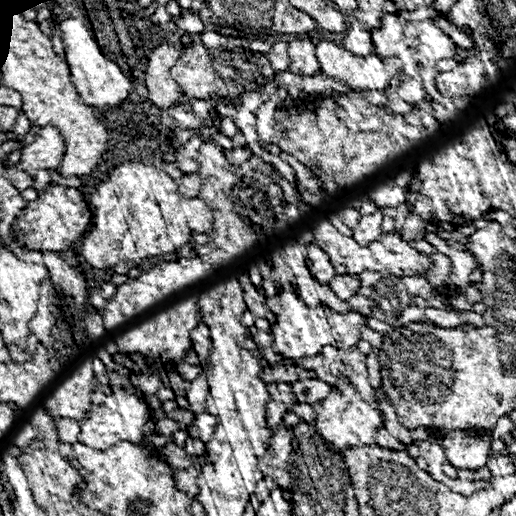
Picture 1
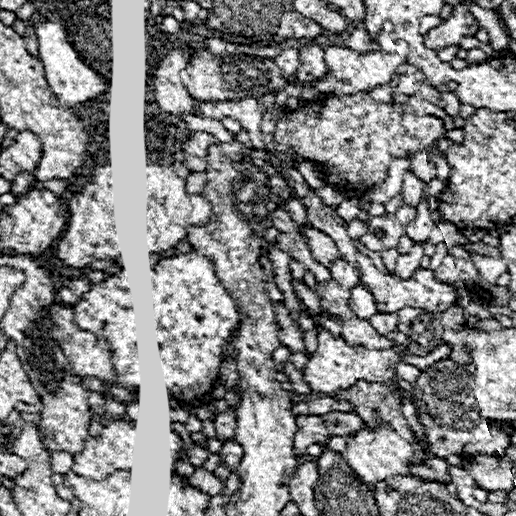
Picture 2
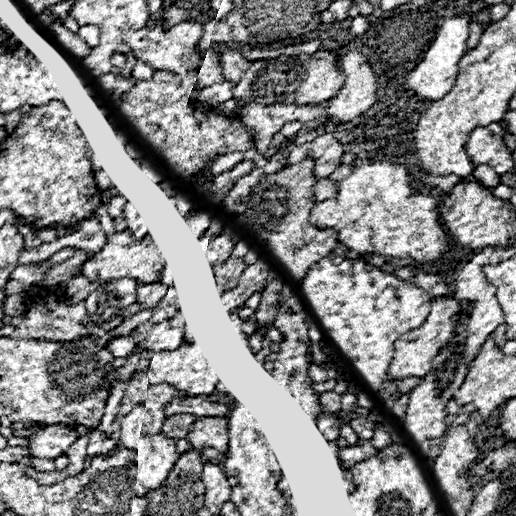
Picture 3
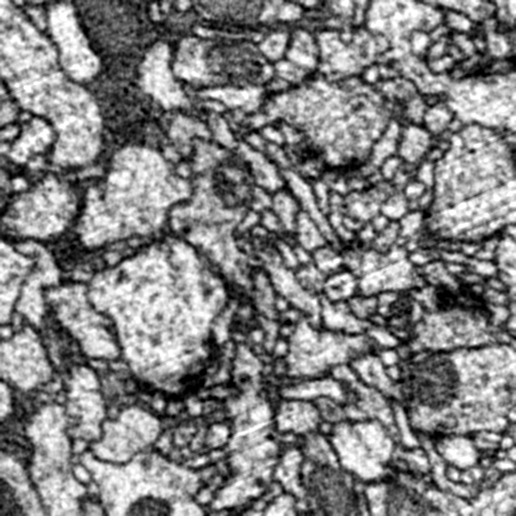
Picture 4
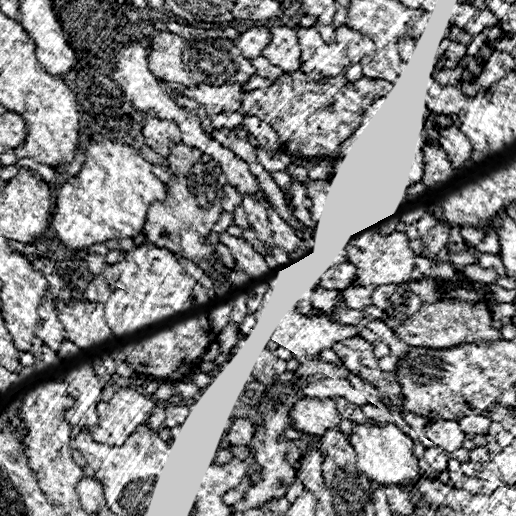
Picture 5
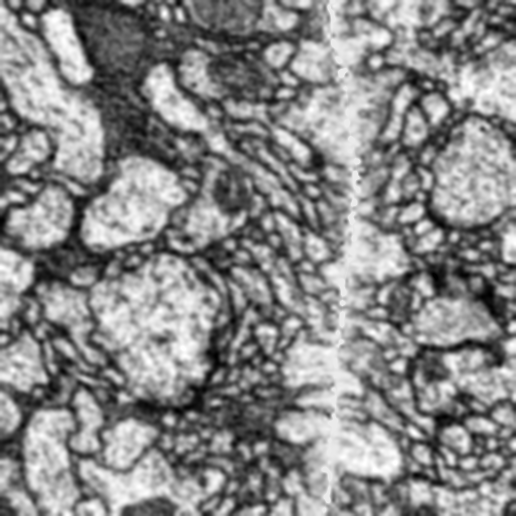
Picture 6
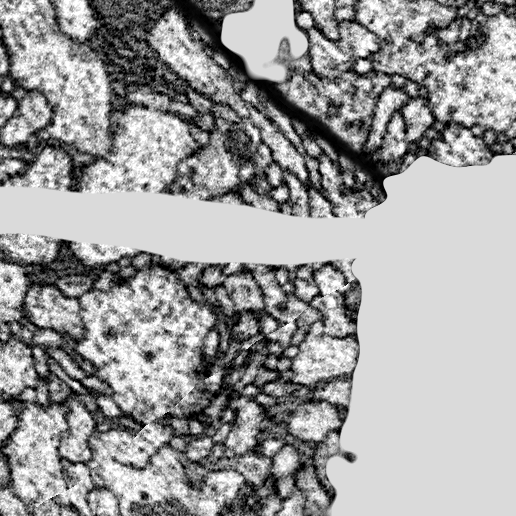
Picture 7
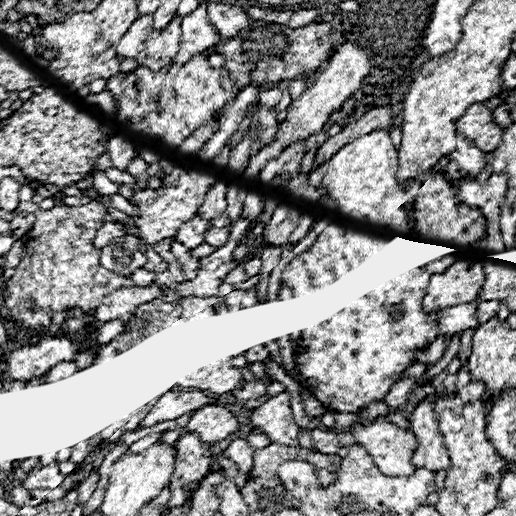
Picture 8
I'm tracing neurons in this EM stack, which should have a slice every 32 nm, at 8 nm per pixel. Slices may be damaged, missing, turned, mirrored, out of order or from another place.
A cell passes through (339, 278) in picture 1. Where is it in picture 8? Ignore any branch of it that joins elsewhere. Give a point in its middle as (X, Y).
(155, 264)

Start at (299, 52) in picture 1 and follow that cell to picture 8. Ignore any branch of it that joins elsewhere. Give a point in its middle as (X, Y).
(196, 36)

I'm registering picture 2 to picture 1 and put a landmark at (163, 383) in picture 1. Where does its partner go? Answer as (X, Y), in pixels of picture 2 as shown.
(191, 414)

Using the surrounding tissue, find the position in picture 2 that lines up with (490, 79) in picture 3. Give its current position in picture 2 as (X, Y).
(12, 82)

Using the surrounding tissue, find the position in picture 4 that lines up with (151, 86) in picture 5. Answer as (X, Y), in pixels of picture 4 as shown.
(177, 89)

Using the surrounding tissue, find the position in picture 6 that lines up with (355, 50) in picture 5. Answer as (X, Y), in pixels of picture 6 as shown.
(372, 39)

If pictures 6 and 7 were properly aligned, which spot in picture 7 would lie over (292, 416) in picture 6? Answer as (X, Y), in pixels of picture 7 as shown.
(307, 410)

